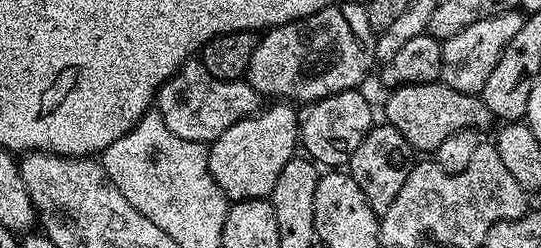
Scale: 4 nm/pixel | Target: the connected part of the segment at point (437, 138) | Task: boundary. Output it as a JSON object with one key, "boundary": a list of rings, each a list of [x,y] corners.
{"boundary":[[[441,81],[436,83],[405,83],[402,87],[393,88],[389,94],[390,96],[386,99],[385,122],[391,123],[396,129],[400,129],[400,133],[404,133],[408,145],[412,145],[415,152],[418,153],[422,153],[422,151],[434,152],[446,138],[452,137],[452,133],[483,129],[482,127],[492,123],[490,110],[488,105],[484,105],[481,94],[469,95],[463,91],[452,89],[447,83]]]}

